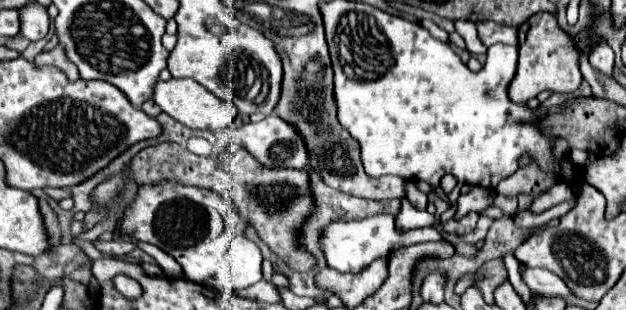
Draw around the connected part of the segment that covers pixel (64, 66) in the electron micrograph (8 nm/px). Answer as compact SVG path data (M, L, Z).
M57 44L53 50L47 50L47 52L41 52L37 58L35 58L35 64L37 66L57 66L61 68L69 80L79 80L79 70L75 68L75 64L69 62L69 58L65 56L65 50L61 44Z

